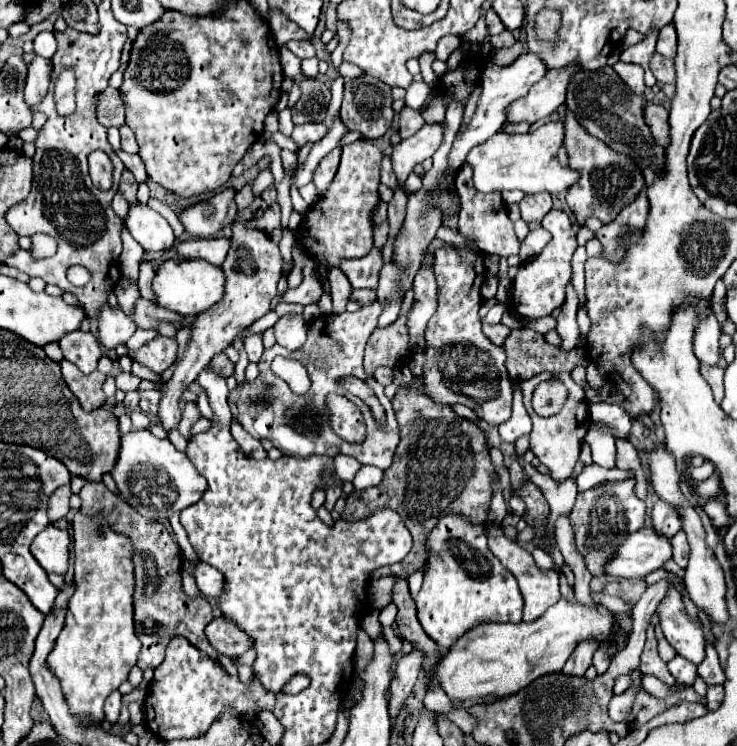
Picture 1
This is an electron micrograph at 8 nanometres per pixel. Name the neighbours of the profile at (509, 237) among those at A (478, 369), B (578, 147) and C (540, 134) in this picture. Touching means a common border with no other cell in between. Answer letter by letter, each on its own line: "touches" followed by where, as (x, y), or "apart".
A: touches (477, 249)
B: apart
C: touches (473, 179)

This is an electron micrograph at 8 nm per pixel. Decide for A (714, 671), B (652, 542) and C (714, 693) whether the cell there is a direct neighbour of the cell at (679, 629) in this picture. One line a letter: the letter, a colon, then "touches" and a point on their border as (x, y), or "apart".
A: touches (704, 656)
B: apart
C: apart

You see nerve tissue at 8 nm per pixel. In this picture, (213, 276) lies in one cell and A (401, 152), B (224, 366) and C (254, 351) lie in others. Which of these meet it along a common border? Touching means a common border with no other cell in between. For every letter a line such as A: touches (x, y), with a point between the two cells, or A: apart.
A: apart
B: apart
C: apart

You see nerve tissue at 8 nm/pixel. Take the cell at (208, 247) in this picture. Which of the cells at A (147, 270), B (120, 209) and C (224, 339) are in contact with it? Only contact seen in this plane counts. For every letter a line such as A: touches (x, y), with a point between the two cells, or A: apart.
A: apart
B: apart
C: touches (228, 252)

